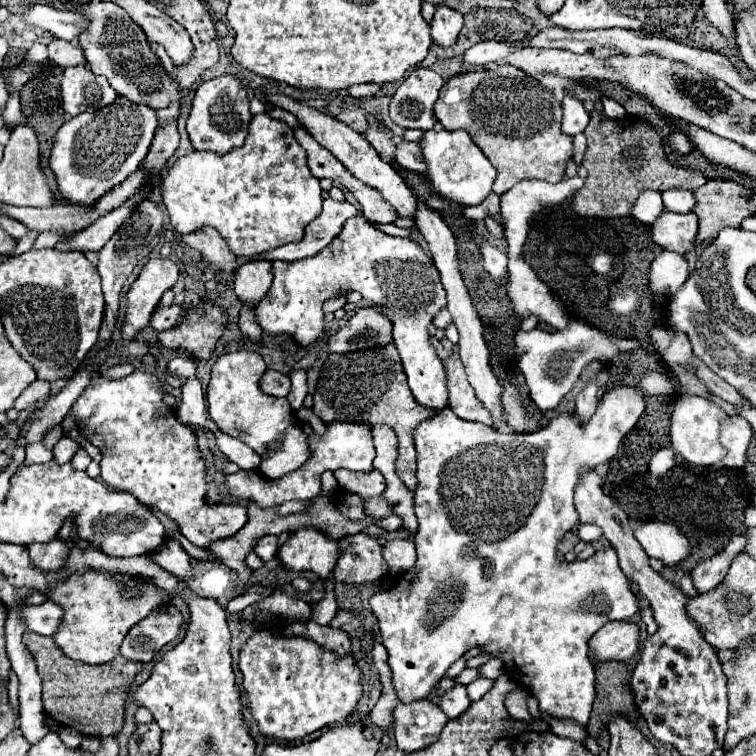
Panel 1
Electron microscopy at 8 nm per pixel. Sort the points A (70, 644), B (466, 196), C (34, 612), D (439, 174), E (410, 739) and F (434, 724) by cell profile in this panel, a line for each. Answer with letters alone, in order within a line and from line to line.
A
B D
C
E F

